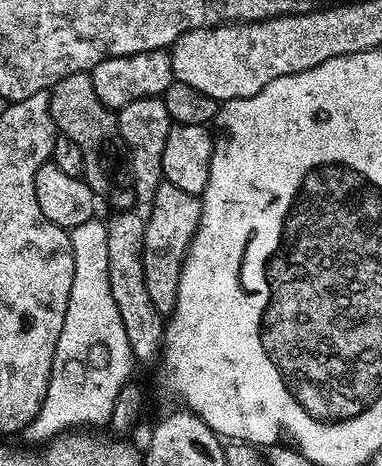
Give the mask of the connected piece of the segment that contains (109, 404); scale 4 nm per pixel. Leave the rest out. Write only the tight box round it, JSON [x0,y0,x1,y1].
[25,217,132,440]

